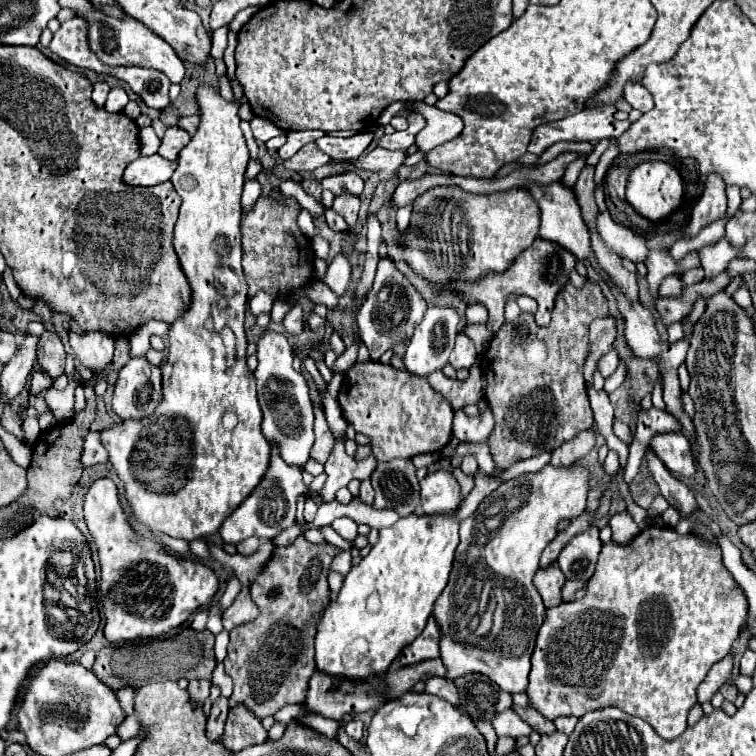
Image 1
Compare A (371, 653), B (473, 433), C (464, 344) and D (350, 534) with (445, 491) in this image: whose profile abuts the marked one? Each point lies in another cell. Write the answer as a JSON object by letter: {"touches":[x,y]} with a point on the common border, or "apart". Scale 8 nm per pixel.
{"A":{"touches":[437,513]},"B":"apart","C":"apart","D":"apart"}

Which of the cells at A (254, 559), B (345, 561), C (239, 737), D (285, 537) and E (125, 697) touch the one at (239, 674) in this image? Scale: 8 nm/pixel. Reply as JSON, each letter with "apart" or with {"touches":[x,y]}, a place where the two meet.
{"A":{"touches":[263,568]},"B":{"touches":[332,559]},"C":{"touches":[248,708]},"D":{"touches":[290,543]},"E":"apart"}

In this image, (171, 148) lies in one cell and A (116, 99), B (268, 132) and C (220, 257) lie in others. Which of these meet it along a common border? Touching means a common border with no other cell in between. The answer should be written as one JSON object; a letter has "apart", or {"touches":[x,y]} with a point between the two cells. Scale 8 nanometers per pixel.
{"A":"apart","B":"apart","C":{"touches":[183,148]}}

